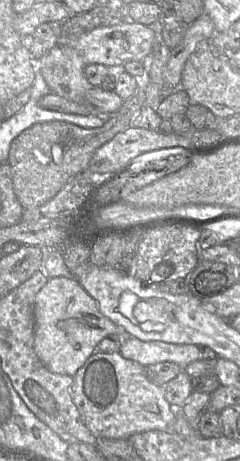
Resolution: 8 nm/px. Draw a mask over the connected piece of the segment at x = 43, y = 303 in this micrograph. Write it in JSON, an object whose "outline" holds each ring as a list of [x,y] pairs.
{"outline":[[[49,278],[35,297],[34,317],[34,350],[53,373],[74,376],[107,335],[117,334],[123,341],[132,337],[122,326],[102,314],[97,301],[76,278]]]}

